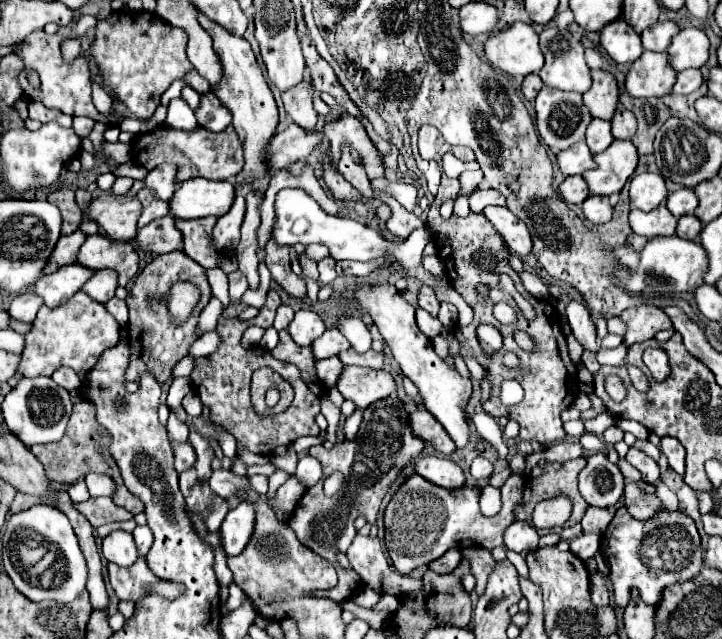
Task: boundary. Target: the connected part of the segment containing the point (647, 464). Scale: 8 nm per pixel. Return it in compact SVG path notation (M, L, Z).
M630 447L630 451L626 453L626 461L632 463L642 475L644 475L644 483L646 485L654 485L656 479L660 477L660 469L656 465L656 461L652 457L648 457L646 453Z

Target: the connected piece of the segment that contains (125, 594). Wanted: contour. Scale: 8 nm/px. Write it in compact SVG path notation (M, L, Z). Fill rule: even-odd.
M140 557L128 569L118 567L114 563L108 563L108 575L110 575L112 589L116 591L118 599L122 599L122 601L138 603L148 593L156 593L156 595L172 601L180 593L184 593L184 587L180 583L170 583L170 581L156 579L156 575L148 569L144 557Z

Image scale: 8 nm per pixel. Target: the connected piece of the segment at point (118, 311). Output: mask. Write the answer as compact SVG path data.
M114 297L114 299L110 299L110 301L106 303L106 309L108 309L108 313L118 321L118 325L126 327L126 323L128 323L128 307L126 307L126 301Z

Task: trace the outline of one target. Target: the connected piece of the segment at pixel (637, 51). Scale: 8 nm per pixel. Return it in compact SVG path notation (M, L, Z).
M620 17L600 31L600 45L616 63L634 63L644 51L640 35Z

